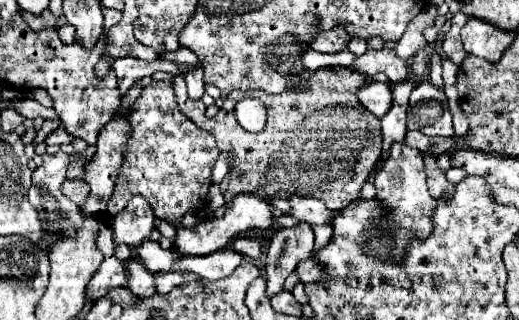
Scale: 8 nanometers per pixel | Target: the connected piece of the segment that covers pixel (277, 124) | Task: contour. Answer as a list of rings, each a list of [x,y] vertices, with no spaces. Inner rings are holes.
[[[288,33],[266,49],[266,57],[274,59],[272,65],[282,75],[288,75],[292,69],[304,75],[310,85],[308,93],[294,93],[290,89],[280,95],[266,91],[232,91],[214,117],[206,117],[202,101],[188,99],[184,77],[176,75],[174,93],[178,97],[180,111],[200,129],[210,131],[220,149],[234,151],[234,171],[224,193],[226,201],[240,193],[256,193],[256,197],[266,203],[272,199],[290,199],[300,195],[320,199],[328,209],[340,211],[358,199],[362,183],[368,181],[368,175],[378,165],[382,153],[380,119],[368,113],[356,99],[352,103],[348,101],[346,113],[334,113],[336,101],[332,99],[332,95],[356,95],[358,89],[372,81],[372,77],[364,77],[364,73],[356,73],[348,67],[320,67],[316,71],[302,69],[304,51],[306,47],[300,49],[298,37]],[[244,97],[256,97],[266,103],[268,123],[262,133],[248,133],[238,125],[234,107],[236,99]]]

